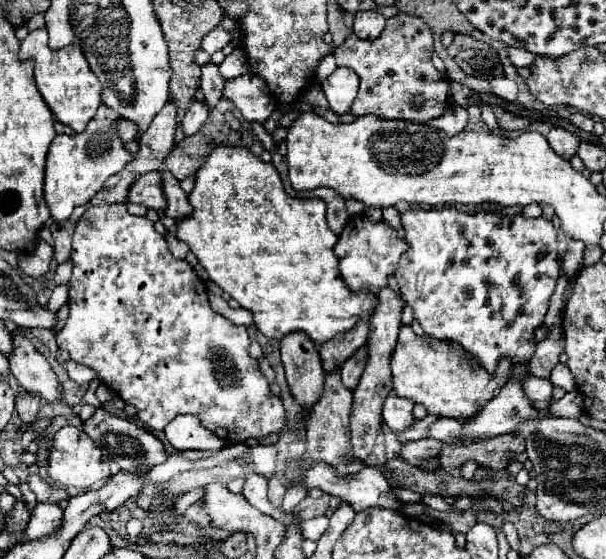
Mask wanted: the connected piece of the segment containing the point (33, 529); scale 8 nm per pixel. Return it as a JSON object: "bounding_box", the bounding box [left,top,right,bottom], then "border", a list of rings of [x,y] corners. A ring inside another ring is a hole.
{"bounding_box":[21,503,63,539],"border":[[[37,503],[33,507],[31,519],[21,531],[23,539],[39,539],[41,535],[51,535],[59,529],[63,517],[63,509],[55,503]]]}

